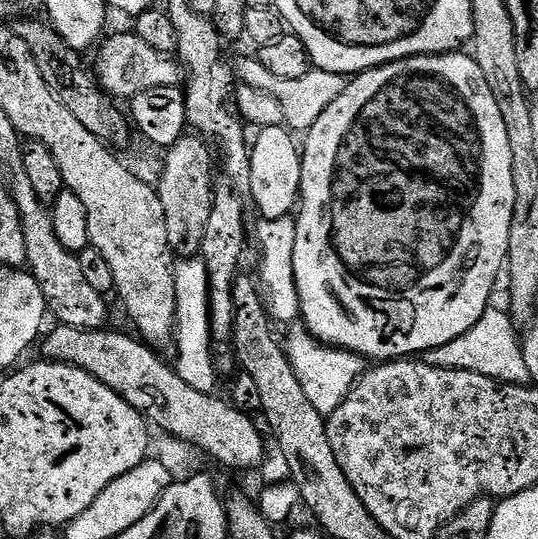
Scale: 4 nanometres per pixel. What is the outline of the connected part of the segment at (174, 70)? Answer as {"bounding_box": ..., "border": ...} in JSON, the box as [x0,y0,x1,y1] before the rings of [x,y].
{"bounding_box":[94,32,182,100],"border":[[[135,32],[108,36],[99,43],[100,51],[96,54],[94,65],[94,77],[105,94],[116,100],[131,100],[138,96],[138,92],[147,92],[149,88],[181,85],[182,67],[175,57],[150,48],[150,44],[146,44],[146,40],[139,38]]]}

